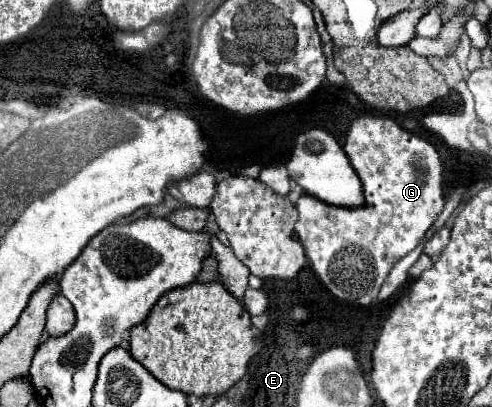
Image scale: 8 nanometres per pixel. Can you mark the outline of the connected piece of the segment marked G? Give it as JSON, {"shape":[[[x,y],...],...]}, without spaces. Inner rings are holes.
{"shape":[[[359,117],[347,131],[347,139],[343,145],[351,167],[357,171],[365,203],[361,207],[337,207],[329,205],[317,197],[303,193],[297,201],[299,219],[295,223],[297,239],[301,241],[307,259],[311,261],[315,273],[323,281],[323,285],[341,301],[355,305],[371,305],[377,299],[377,293],[389,275],[391,267],[403,259],[409,251],[413,251],[427,231],[433,227],[437,217],[445,207],[445,191],[443,191],[443,163],[439,153],[425,139],[405,131],[389,117]]]}

